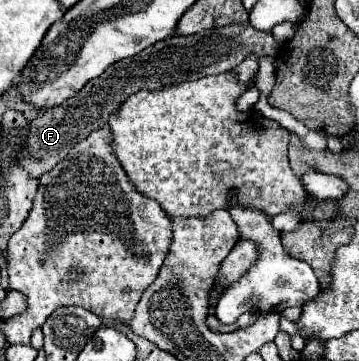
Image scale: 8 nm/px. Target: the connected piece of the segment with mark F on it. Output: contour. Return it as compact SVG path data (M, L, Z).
M230 25L230 27L216 27L210 31L202 31L196 35L180 37L174 35L166 41L160 41L142 53L138 53L132 59L122 59L110 65L100 77L88 81L82 91L76 93L76 97L66 99L60 107L48 109L40 113L30 129L22 151L22 165L28 177L42 177L48 173L56 163L60 163L68 151L80 143L84 137L88 137L94 129L100 129L108 123L108 117L112 111L120 107L120 103L134 95L140 89L162 89L168 85L178 85L188 79L200 79L206 75L218 75L234 69L244 61L244 57L264 57L264 55L276 55L278 53L278 41L272 37L272 33L260 33L258 29L252 29L252 25Z

